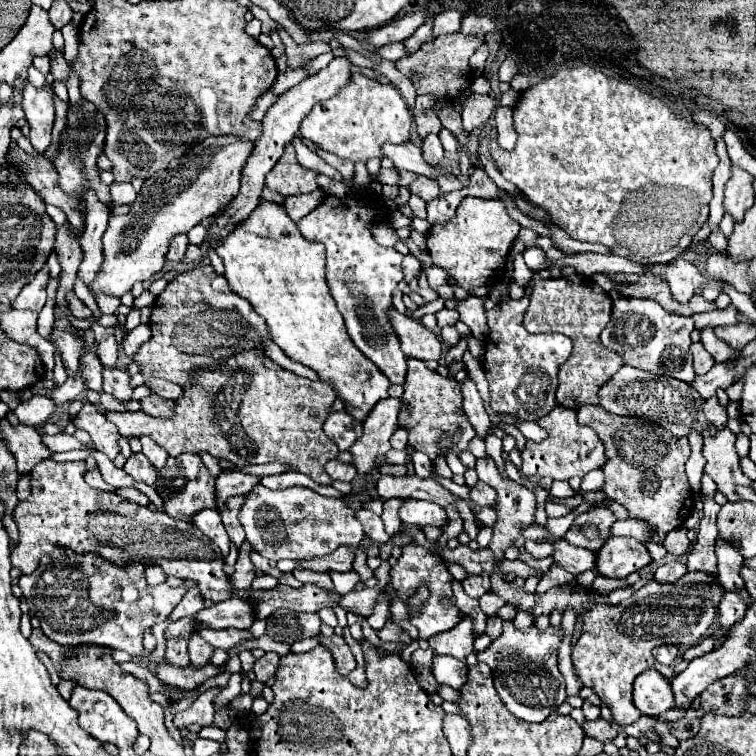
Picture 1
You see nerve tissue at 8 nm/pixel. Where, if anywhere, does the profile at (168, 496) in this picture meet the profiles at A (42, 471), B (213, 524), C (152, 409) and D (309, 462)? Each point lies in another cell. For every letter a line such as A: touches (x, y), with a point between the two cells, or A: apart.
A: touches (176, 519)
B: touches (200, 510)
C: apart
D: touches (184, 453)

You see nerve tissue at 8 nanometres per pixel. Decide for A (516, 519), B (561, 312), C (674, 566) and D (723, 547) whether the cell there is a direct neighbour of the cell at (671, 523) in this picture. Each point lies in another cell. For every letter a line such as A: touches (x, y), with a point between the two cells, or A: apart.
A: apart
B: touches (586, 404)
C: apart
D: apart

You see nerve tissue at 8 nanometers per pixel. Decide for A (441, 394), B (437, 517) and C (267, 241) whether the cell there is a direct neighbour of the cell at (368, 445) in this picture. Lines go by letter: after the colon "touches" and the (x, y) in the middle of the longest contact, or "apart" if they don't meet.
A: touches (398, 420)
B: apart
C: touches (373, 407)

